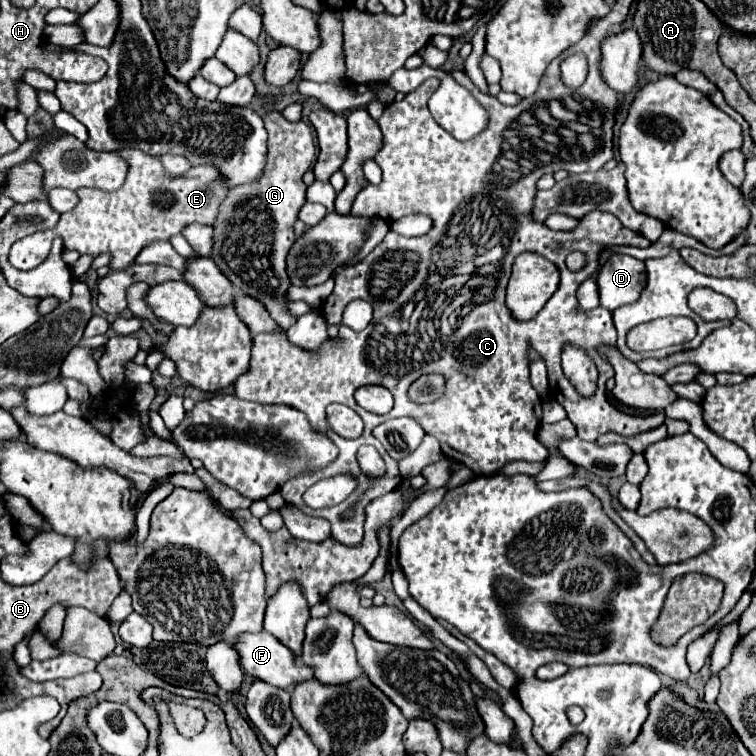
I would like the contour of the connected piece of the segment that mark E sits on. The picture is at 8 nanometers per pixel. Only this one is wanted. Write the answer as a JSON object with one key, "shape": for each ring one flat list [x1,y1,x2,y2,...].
{"shape":[[123,147,115,153,129,165,125,183,111,193,95,187,81,187,75,191,79,197,77,207,63,213,55,227,67,249,75,249,81,255,91,257,109,253,109,269,121,271,129,267,137,253,153,239,169,239,187,223,213,223,219,203,229,191,223,187,223,177,213,167,195,167,189,175,171,177,163,171,157,157,139,149]]}

